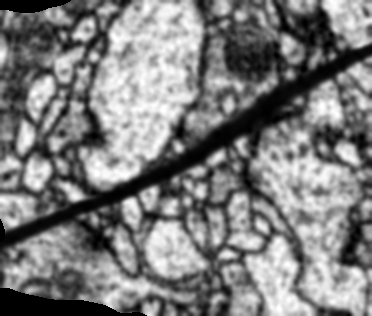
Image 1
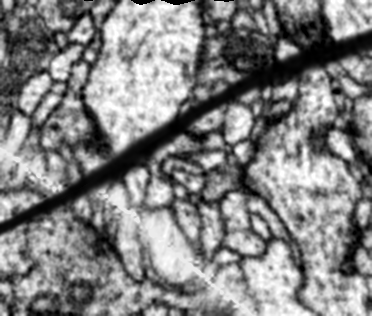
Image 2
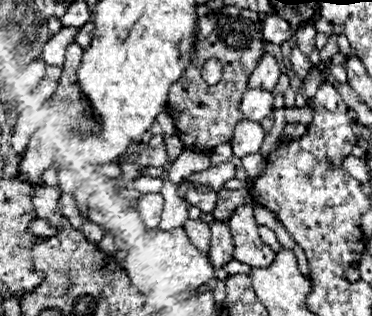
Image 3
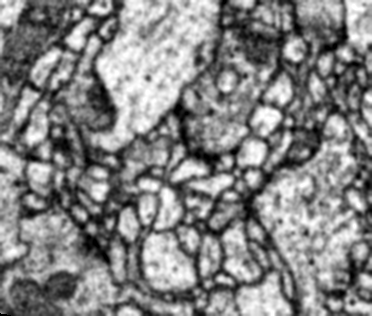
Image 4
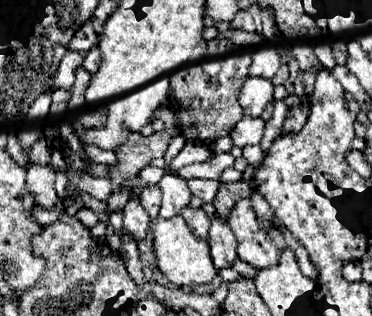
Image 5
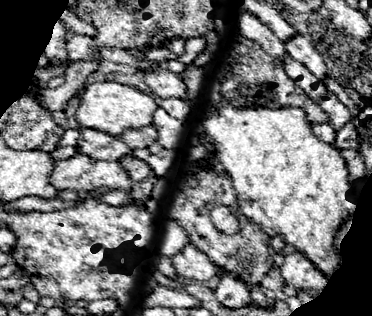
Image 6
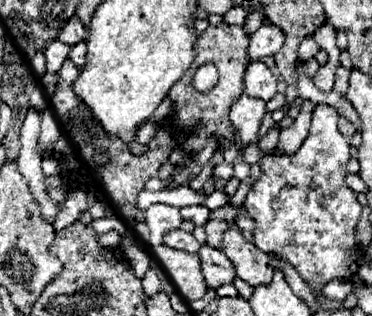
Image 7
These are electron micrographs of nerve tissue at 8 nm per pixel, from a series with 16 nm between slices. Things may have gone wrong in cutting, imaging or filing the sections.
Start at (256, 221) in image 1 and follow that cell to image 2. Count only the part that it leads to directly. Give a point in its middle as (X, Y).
(258, 226)

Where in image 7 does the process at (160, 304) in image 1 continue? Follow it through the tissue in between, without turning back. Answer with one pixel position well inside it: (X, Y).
(160, 312)

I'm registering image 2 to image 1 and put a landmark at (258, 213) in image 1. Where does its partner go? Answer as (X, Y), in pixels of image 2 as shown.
(255, 214)

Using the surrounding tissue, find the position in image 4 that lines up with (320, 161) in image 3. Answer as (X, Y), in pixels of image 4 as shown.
(320, 185)

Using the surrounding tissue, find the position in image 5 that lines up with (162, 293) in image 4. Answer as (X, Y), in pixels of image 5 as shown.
(180, 285)

